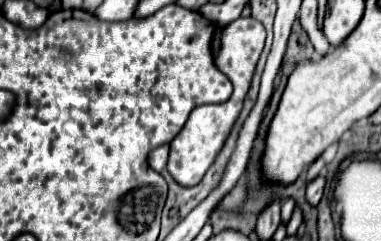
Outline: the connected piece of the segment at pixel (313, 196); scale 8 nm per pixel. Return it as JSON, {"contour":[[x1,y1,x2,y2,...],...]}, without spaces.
{"contour":[[318,176,316,180,312,180,306,188,306,202,310,206,318,206,320,198,322,198,322,192,324,192,324,176]]}

